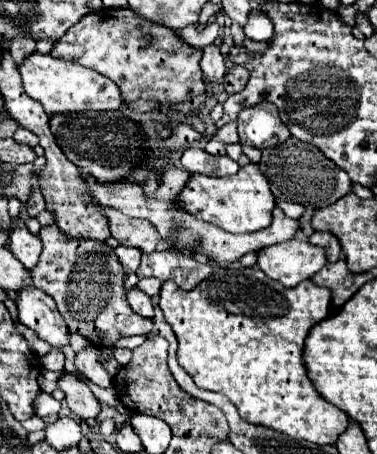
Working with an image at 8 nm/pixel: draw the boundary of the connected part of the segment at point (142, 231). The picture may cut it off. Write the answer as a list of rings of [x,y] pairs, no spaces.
[[[113,208],[107,210],[107,216],[109,216],[109,226],[111,226],[111,236],[121,246],[133,246],[133,248],[139,248],[143,254],[147,254],[147,252],[153,252],[161,240],[157,230],[145,220],[127,218],[119,210],[113,210]]]

